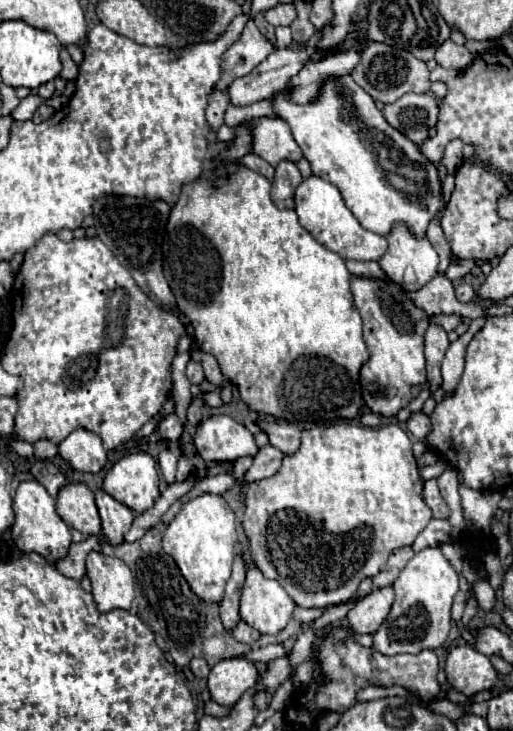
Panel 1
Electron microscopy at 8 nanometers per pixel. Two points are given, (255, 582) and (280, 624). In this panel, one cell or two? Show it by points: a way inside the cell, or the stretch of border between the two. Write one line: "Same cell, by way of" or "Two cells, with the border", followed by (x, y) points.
Same cell, by way of (273, 617)

